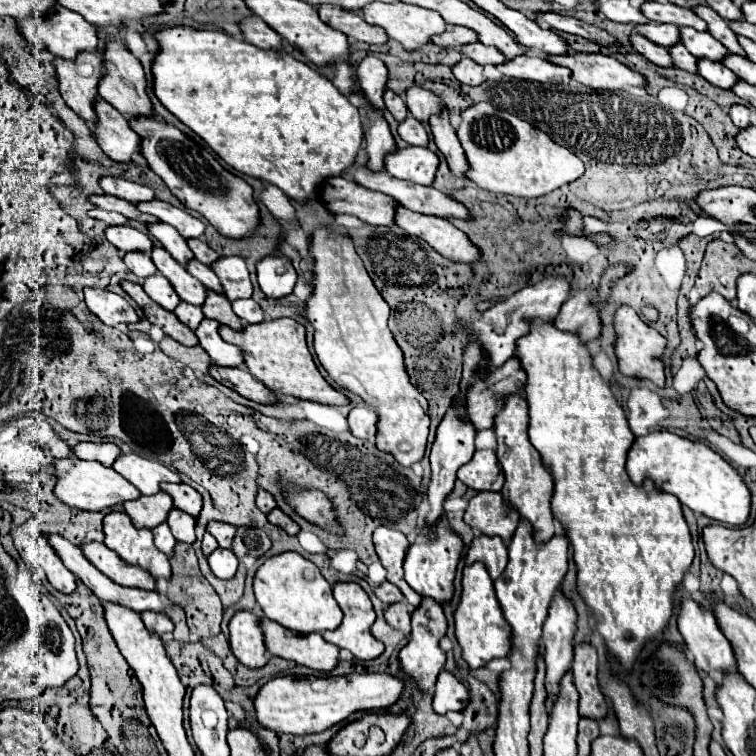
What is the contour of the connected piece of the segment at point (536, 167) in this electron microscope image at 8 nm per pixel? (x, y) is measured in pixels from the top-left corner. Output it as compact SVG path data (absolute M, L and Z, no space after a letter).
M476 103L462 113L458 139L464 147L468 163L470 163L468 177L478 187L488 189L492 193L504 193L504 195L514 195L514 197L542 197L566 183L576 181L584 173L584 163L580 161L580 157L576 153L554 143L546 133L542 133L540 129L532 127L530 123L518 119L516 115L494 109L490 103Z

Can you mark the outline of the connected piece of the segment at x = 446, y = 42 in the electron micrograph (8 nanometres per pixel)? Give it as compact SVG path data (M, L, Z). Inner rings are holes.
M454 27L454 31L444 31L442 35L432 37L432 41L440 47L452 47L456 51L460 51L464 45L468 43L476 43L478 35L466 27Z

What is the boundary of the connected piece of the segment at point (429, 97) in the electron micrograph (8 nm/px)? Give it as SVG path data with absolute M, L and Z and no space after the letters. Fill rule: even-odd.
M410 87L406 91L406 105L420 123L428 123L434 113L442 113L444 109L444 103L438 99L438 95L422 87Z

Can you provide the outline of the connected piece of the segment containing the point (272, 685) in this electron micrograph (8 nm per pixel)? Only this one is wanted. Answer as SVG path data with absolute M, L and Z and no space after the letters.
M350 673L344 677L274 677L260 687L254 697L256 721L260 727L274 733L308 735L322 733L328 727L344 721L360 709L388 709L402 693L402 681L380 673Z

